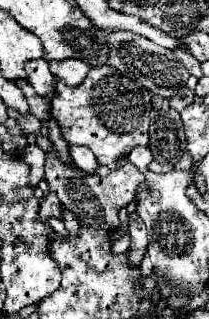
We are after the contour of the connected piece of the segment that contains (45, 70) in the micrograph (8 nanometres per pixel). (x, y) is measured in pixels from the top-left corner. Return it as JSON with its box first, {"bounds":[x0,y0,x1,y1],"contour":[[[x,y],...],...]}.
{"bounds":[25,59,55,99],"contour":[[[37,59],[27,63],[25,67],[27,71],[27,81],[33,85],[33,89],[45,97],[45,99],[53,99],[55,97],[55,87],[53,87],[53,75],[49,71],[49,65],[45,59]]]}

